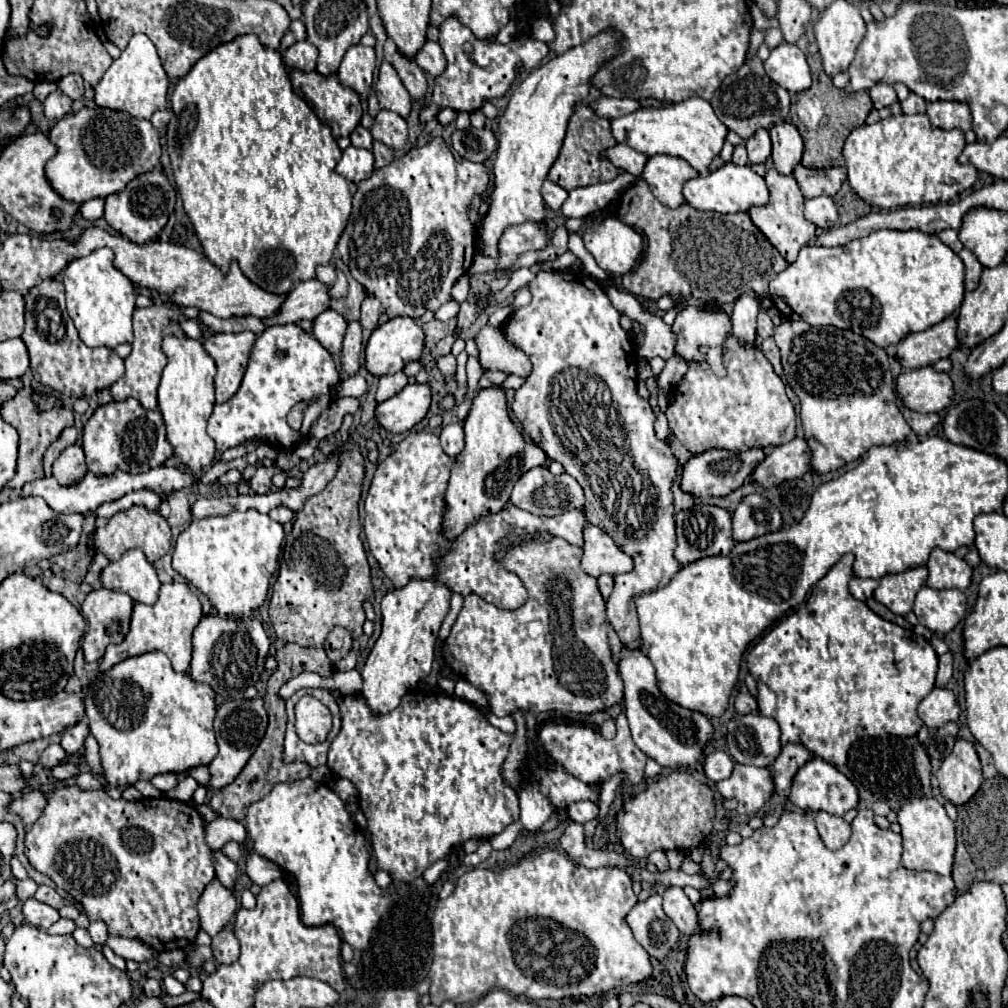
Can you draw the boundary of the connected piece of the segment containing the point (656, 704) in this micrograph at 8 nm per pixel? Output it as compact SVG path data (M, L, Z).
M623 649L621 651L621 679L625 683L625 715L629 719L629 729L635 745L651 759L655 759L661 767L679 769L693 767L703 749L713 739L711 719L703 713L689 711L673 701L669 701L657 687L655 667L645 655L643 649Z

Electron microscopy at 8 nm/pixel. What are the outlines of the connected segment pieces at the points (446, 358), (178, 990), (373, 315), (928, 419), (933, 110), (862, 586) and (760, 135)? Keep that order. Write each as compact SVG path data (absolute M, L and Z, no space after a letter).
M443 355L437 359L437 367L445 379L445 383L451 383L455 379L455 369L457 369L457 361L455 361L455 355Z
M167 975L167 977L163 979L163 989L165 989L167 995L181 995L181 993L185 991L183 983L179 983L173 975Z
M367 297L361 305L361 325L369 331L373 331L379 325L379 315L381 315L381 303L375 297Z
M901 407L901 413L905 417L905 421L909 423L909 427L917 433L917 435L927 435L937 423L941 421L937 413L920 413L917 411L909 411L905 407Z
M935 101L927 105L927 117L933 127L959 129L967 133L971 129L971 111L965 103Z
M853 577L851 583L849 583L849 589L853 593L855 599L859 601L865 601L869 595L873 595L875 587L879 585L877 579L859 579L859 577Z
M759 129L753 137L747 139L749 163L765 163L771 157L771 139L765 129Z

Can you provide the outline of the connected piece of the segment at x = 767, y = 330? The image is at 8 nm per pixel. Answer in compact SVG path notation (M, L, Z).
M761 311L759 313L759 319L757 319L757 335L759 335L759 339L771 337L773 335L773 329L775 329L775 325L773 325L771 317L765 311Z

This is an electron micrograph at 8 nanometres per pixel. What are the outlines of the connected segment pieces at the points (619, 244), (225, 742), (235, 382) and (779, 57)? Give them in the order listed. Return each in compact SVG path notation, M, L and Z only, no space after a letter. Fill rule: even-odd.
M613 217L587 227L583 243L601 269L617 275L629 273L637 265L645 247L639 231Z
M263 695L255 699L231 699L217 707L215 735L217 735L219 755L209 763L211 779L207 783L207 789L221 789L235 781L235 777L245 767L247 759L253 755L255 747L261 743L265 729L267 729L267 711L263 707Z
M215 333L203 341L205 351L215 359L215 399L223 403L235 395L247 369L249 353L255 343L255 333Z
M791 43L775 47L765 61L765 73L789 93L799 93L811 87L811 73L805 53Z

